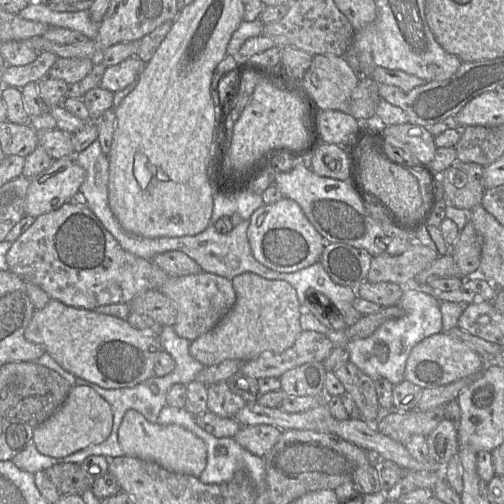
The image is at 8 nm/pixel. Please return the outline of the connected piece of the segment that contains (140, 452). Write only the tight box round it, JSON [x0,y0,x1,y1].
[118,410,207,478]

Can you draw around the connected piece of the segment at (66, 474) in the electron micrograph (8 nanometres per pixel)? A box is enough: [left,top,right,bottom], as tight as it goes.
[45,463,92,495]

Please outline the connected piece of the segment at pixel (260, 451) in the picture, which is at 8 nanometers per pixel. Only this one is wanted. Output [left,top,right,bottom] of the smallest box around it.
[233,425,281,457]

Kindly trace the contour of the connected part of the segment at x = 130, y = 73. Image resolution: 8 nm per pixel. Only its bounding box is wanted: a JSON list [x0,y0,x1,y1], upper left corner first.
[100,55,146,93]

